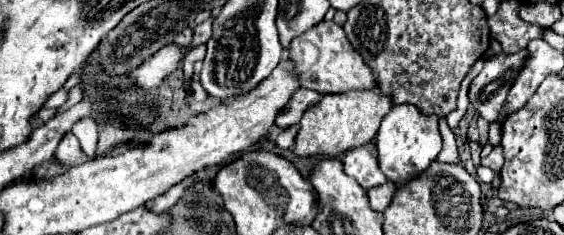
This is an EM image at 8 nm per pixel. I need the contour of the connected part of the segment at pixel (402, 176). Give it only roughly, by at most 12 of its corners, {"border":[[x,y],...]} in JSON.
{"border":[[392,106],[378,128],[378,166],[404,186],[440,154],[438,118]]}

